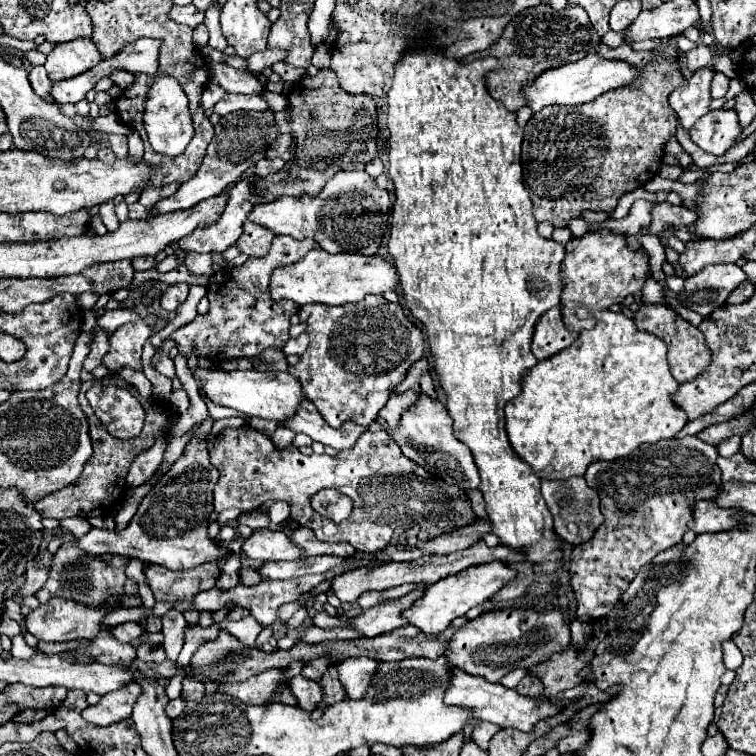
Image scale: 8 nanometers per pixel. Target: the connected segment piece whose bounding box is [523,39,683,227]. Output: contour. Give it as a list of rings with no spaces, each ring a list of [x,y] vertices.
[[[669,39],[667,45],[669,47],[659,47],[659,53],[663,53],[663,63],[651,63],[649,67],[643,67],[637,81],[631,85],[613,89],[589,103],[573,107],[549,105],[527,121],[523,137],[523,181],[531,195],[537,223],[549,221],[553,227],[567,227],[571,219],[581,217],[585,211],[613,213],[617,201],[625,193],[643,187],[657,175],[665,155],[663,147],[669,137],[675,135],[679,121],[667,99],[669,93],[683,81],[683,73],[677,63],[677,45],[673,39]]]

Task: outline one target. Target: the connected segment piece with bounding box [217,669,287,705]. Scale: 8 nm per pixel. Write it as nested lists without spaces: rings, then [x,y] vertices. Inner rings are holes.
[[[267,669],[243,683],[227,683],[227,685],[219,685],[217,691],[227,693],[243,703],[267,703],[273,693],[277,693],[285,683],[281,683],[281,677],[285,675],[285,669]]]

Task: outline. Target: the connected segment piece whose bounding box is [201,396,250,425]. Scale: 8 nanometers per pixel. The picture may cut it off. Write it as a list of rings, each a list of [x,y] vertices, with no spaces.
[[[201,396],[201,397],[208,407],[209,415],[213,417],[215,420],[231,417],[231,416],[245,416],[245,423],[246,425],[249,425],[250,417],[232,408],[215,405],[208,398],[204,396]]]

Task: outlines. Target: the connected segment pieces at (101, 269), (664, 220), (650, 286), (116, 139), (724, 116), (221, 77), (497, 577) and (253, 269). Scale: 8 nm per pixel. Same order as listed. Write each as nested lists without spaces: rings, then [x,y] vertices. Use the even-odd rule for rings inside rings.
[[[113,261],[101,263],[85,269],[81,275],[91,281],[91,291],[95,295],[113,295],[123,287],[131,287],[133,283],[133,265],[131,261]]]
[[[657,203],[653,207],[653,221],[651,221],[649,233],[657,235],[663,229],[671,229],[677,239],[687,243],[691,239],[699,239],[695,235],[689,235],[689,229],[695,225],[695,221],[697,221],[697,213],[687,209],[687,207],[669,205],[669,203]]]
[[[651,277],[649,283],[645,285],[641,297],[643,297],[643,303],[663,303],[663,287],[657,285],[657,281]]]
[[[109,135],[109,145],[117,157],[127,155],[127,137],[125,135]]]
[[[715,109],[701,117],[693,129],[689,129],[691,141],[707,153],[725,155],[737,145],[743,127],[739,125],[735,109]]]
[[[225,63],[211,65],[211,83],[221,85],[227,93],[251,93],[259,95],[263,85],[249,71],[237,71]]]
[[[491,561],[491,563],[483,563],[483,565],[473,565],[469,569],[463,569],[461,573],[445,577],[441,583],[429,585],[425,589],[425,595],[421,599],[417,599],[405,611],[405,617],[409,619],[411,625],[421,629],[423,633],[437,635],[437,633],[445,631],[455,617],[465,615],[475,605],[487,603],[501,587],[505,587],[515,577],[517,577],[517,571],[507,567],[507,563],[503,563],[503,561]]]
[[[277,235],[271,251],[261,259],[247,259],[239,267],[225,267],[211,275],[207,285],[207,299],[211,303],[205,315],[197,315],[191,323],[179,327],[173,333],[173,339],[179,345],[179,353],[189,357],[193,351],[199,353],[199,359],[209,359],[221,363],[227,359],[255,357],[267,347],[283,347],[289,339],[289,317],[299,311],[299,305],[283,299],[275,301],[269,293],[271,273],[279,267],[293,265],[297,259],[303,259],[311,249],[317,249],[317,241],[305,239],[297,241],[293,237]]]

